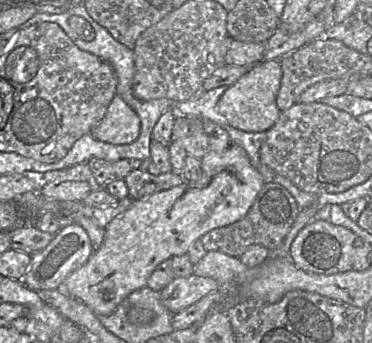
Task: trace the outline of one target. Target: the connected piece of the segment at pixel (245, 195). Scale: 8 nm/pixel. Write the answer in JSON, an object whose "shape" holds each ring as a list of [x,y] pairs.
{"shape":[[[232,143],[227,149],[225,149],[222,152],[210,150],[205,156],[201,158],[201,168],[202,174],[197,180],[185,182],[179,186],[172,187],[168,190],[157,192],[137,199],[133,201],[131,206],[125,212],[117,215],[105,228],[105,238],[100,248],[94,251],[94,253],[91,255],[91,257],[86,263],[84,263],[80,268],[75,270],[67,277],[67,279],[63,283],[64,291],[70,296],[85,303],[98,316],[110,315],[132,292],[147,287],[146,285],[148,278],[162,262],[171,259],[175,256],[182,256],[186,254],[189,250],[189,247],[195,241],[200,240],[200,238],[204,234],[214,229],[231,225],[243,219],[247,215],[253,203],[255,202],[257,195],[265,185],[263,176],[252,165],[245,150],[235,143]]]}

